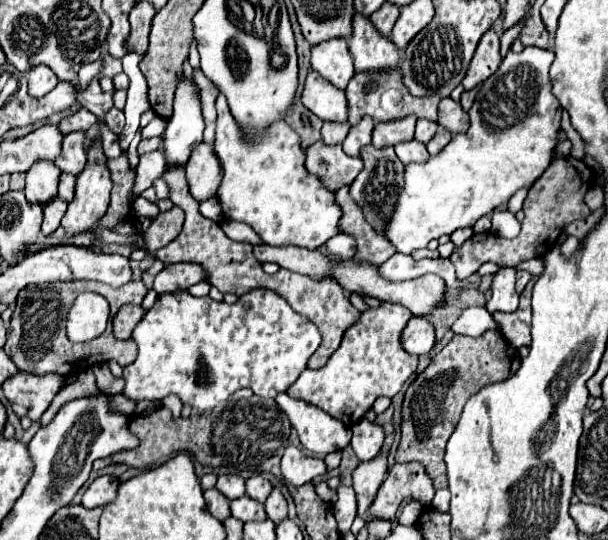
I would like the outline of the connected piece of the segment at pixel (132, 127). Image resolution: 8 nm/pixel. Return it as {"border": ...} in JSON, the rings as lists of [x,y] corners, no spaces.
{"border":[[[128,54],[122,58],[122,64],[124,64],[124,72],[128,74],[130,78],[130,86],[128,86],[128,100],[126,100],[126,108],[124,108],[124,114],[126,114],[126,126],[118,138],[120,142],[120,148],[126,152],[128,150],[128,144],[132,142],[132,138],[136,136],[138,132],[138,124],[140,124],[140,116],[150,110],[150,102],[148,102],[148,86],[146,86],[146,78],[142,76],[138,64],[142,60],[143,55]]]}

